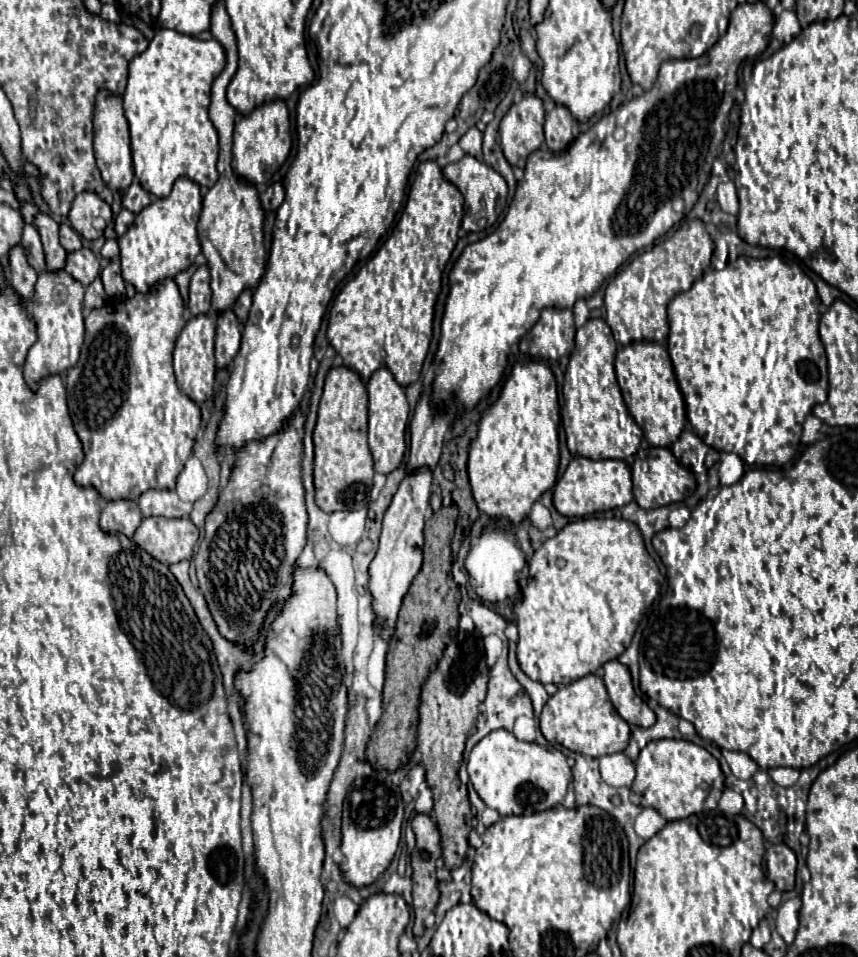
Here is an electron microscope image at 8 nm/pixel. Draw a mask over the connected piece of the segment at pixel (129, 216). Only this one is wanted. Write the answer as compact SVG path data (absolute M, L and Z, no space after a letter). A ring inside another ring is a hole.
M122 208L122 212L116 216L116 234L122 236L132 226L132 222L134 222L134 214L130 210Z

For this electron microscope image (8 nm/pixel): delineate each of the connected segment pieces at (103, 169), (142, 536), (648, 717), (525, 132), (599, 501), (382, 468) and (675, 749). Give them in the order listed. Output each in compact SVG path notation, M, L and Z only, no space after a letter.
M100 92L96 100L96 116L94 116L94 152L96 152L96 166L102 174L104 184L114 192L124 192L134 176L132 170L132 156L130 156L130 134L128 134L128 122L122 110L122 98L110 92Z
M150 516L144 518L140 528L134 534L134 542L152 554L156 560L164 564L176 564L180 560L190 560L192 558L192 548L198 540L198 528L192 524L190 518L162 518L162 516Z
M610 660L608 664L604 664L604 684L608 688L608 696L610 696L616 712L628 724L648 728L656 722L656 714L634 692L628 666L620 664L618 660Z
M524 94L500 122L500 144L514 168L524 168L530 152L544 142L544 106L536 94Z
M576 456L554 486L554 506L562 516L568 518L606 512L612 508L620 508L632 500L634 494L632 494L630 470L622 460L590 460Z
M378 368L368 384L368 444L374 456L374 468L376 472L388 474L392 472L404 458L406 452L406 424L408 424L408 400L404 394L404 388L394 380L392 372L388 368Z
M652 740L634 764L636 778L632 792L638 796L640 806L656 808L666 820L680 820L716 808L724 790L724 774L718 760L702 746L688 740Z

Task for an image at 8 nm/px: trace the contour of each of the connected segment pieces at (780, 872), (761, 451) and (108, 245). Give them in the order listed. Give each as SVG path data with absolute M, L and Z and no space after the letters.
M786 844L768 846L766 854L766 878L776 884L780 892L794 888L796 878L796 854Z
M738 258L736 262L730 262L724 270L711 267L704 273L702 280L694 282L694 286L688 292L680 292L678 296L672 298L668 304L668 352L670 360L674 364L674 372L680 384L680 390L684 394L686 410L688 410L688 420L694 428L694 432L712 448L720 452L734 452L738 454L746 464L752 466L782 466L794 457L794 452L798 450L796 444L800 444L802 436L802 424L806 416L812 412L814 404L821 404L827 400L828 396L828 370L826 370L826 352L824 344L820 342L818 334L818 322L820 322L820 312L818 312L820 300L816 294L814 282L804 274L804 270L798 264L788 263L782 258Z
M107 240L101 249L101 255L110 260L119 260L120 250L116 240Z

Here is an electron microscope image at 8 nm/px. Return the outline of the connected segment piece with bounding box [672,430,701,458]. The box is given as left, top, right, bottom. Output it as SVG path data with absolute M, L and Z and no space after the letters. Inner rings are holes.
M684 430L678 439L678 442L672 446L672 450L674 450L674 454L681 458L683 453L688 450L695 450L699 444L701 443L701 439L690 430Z

